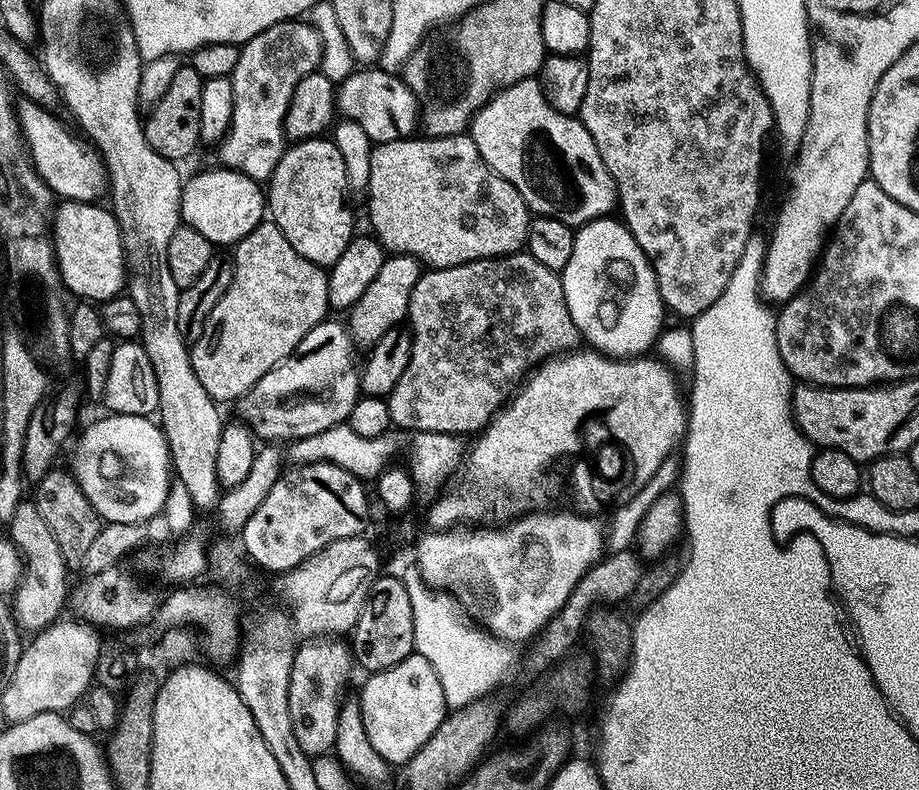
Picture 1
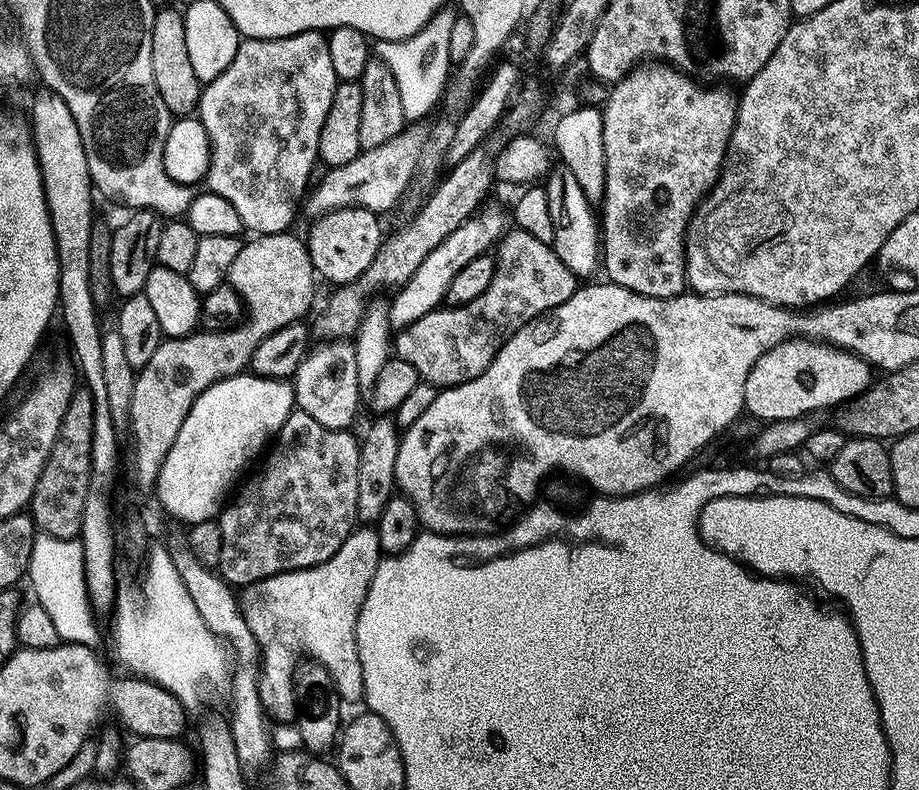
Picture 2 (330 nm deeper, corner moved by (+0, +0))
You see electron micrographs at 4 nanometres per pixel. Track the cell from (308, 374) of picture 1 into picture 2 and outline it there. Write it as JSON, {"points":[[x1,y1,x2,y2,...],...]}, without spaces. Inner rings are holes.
{"points":[[486,208,479,209,454,232,448,234,446,239,422,261,412,278,395,291,395,298,388,307,388,321,393,331,400,331,439,307,444,301,451,279,462,270,462,266,466,266,467,262,472,262,480,255,485,255,504,235,507,217,504,218,496,208]]}

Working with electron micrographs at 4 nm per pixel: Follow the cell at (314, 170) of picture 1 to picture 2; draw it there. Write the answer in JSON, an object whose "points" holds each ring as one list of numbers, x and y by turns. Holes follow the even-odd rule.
{"points":[[336,208,311,221,312,229,306,235,310,262,317,277,329,280,332,286,349,283,374,261,382,241,381,217,365,208]]}

